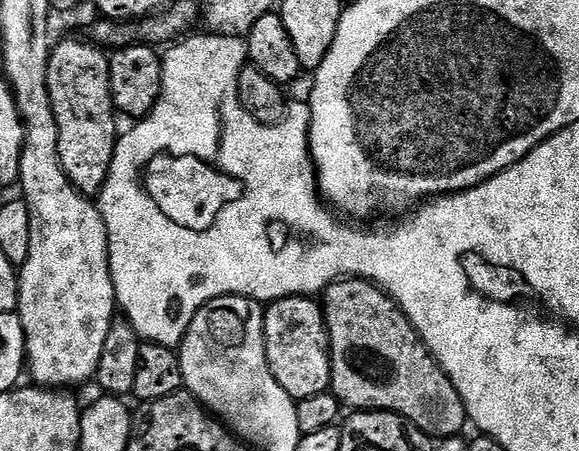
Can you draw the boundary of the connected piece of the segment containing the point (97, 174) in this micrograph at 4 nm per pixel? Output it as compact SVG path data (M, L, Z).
M64 40L57 48L55 45L51 49L48 57L48 89L50 90L54 118L58 126L58 154L62 170L83 196L96 198L104 189L104 183L114 158L118 139L118 131L116 132L118 116L116 105L112 103L109 53L95 43L85 40Z

